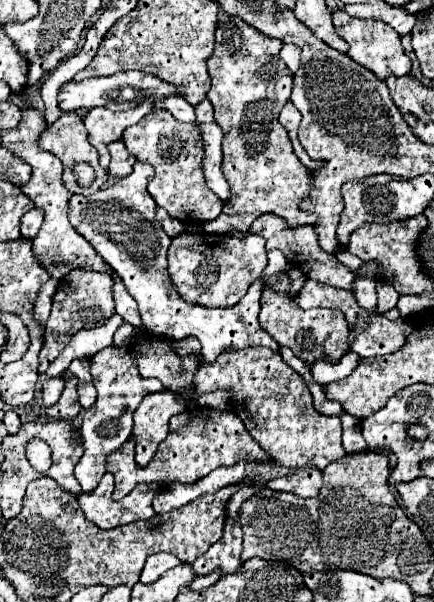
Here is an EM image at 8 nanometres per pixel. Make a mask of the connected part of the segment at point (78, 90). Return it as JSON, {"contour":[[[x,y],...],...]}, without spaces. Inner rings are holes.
{"contour":[[[132,70],[132,72],[118,72],[118,74],[106,76],[106,78],[86,78],[82,82],[74,82],[74,80],[66,82],[66,84],[62,84],[62,88],[58,92],[58,106],[60,106],[62,112],[74,112],[78,108],[92,110],[92,108],[98,108],[98,106],[108,108],[112,112],[120,112],[120,110],[134,108],[134,106],[138,106],[146,100],[162,102],[170,94],[176,94],[172,84],[166,84],[156,76]]]}

